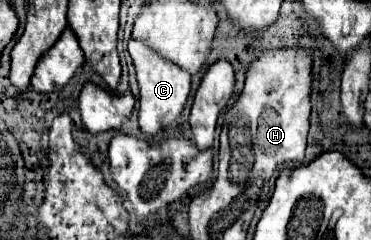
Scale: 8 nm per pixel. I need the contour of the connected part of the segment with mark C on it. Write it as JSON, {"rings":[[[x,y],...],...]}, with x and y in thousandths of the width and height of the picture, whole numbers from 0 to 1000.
{"rings":[[[358,163],[348,171],[348,229],[358,246],[375,379],[380,379],[375,388],[375,538],[402,571],[423,571],[434,546],[445,546],[450,529],[482,504],[515,379],[515,321],[504,296],[466,271],[461,254],[445,254],[434,229],[412,221],[402,196],[391,196],[375,171],[358,171]]]}

